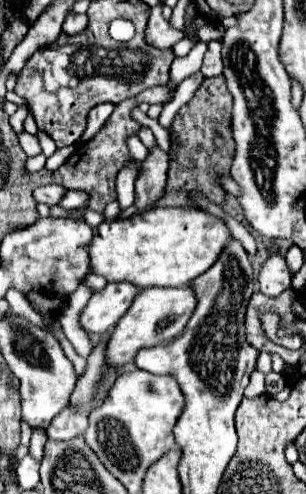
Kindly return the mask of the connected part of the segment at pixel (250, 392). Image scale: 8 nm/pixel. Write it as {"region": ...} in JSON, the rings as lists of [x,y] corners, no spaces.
{"region":[[[255,369],[255,373],[251,375],[251,383],[245,389],[245,397],[255,399],[255,397],[263,397],[263,395],[267,395],[265,393],[265,375]]]}

